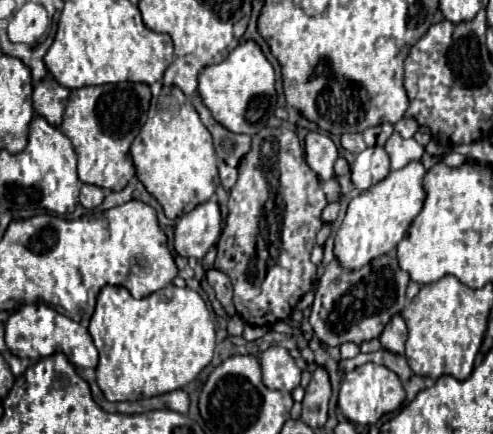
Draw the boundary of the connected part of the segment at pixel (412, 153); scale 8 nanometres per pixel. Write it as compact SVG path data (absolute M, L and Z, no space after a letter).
M394 132L388 142L384 144L388 156L390 156L390 162L392 162L392 168L398 170L398 168L404 168L406 164L414 162L414 160L420 160L422 154L424 154L424 148L414 140L414 138L402 138L398 132Z

